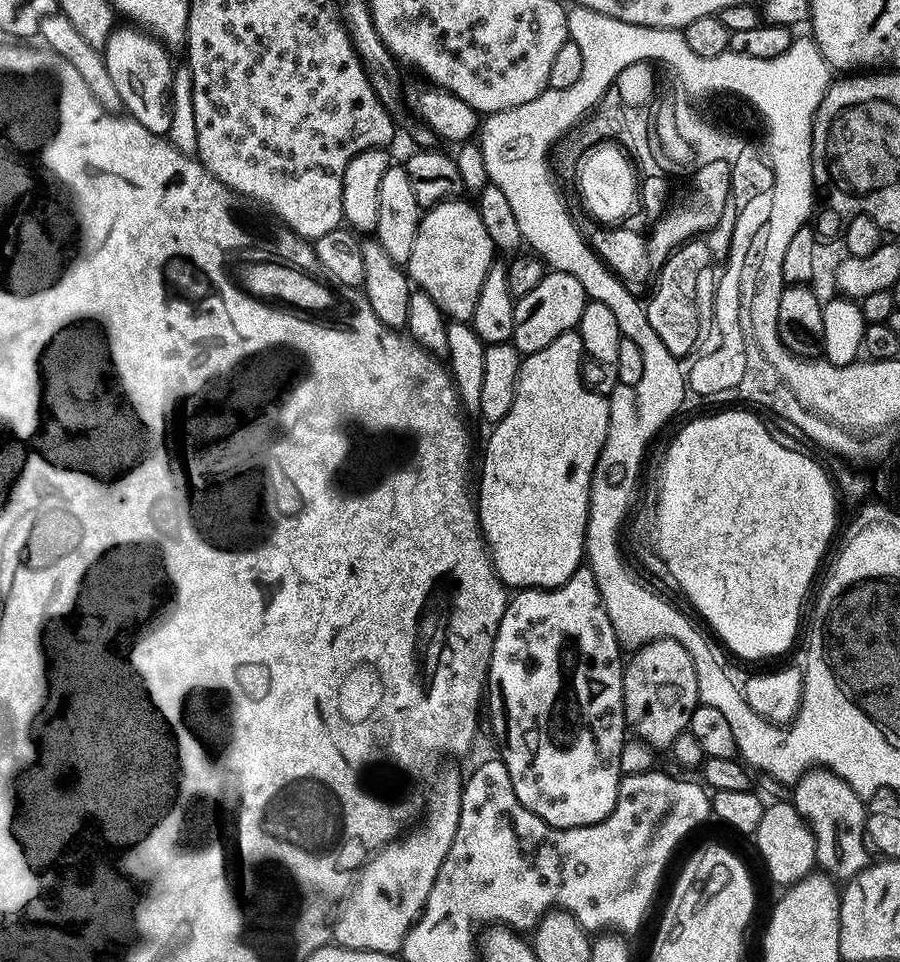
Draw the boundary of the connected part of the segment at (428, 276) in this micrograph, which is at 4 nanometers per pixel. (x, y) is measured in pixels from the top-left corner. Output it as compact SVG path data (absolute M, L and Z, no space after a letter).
M453 198L442 204L435 204L420 217L418 234L414 234L414 250L406 265L406 275L419 291L425 292L444 313L449 321L471 321L474 306L478 302L478 293L482 291L482 282L494 262L494 249L486 226L478 214L475 203L464 201L464 198Z

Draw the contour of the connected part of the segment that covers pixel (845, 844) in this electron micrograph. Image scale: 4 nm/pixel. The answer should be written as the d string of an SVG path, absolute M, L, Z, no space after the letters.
M827 768L808 769L791 789L790 802L803 820L808 821L816 840L816 863L837 882L847 882L870 863L866 843L865 801L850 785Z

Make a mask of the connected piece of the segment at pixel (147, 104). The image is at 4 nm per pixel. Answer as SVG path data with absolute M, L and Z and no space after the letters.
M132 26L117 27L108 36L102 55L106 71L114 82L123 111L155 136L167 137L170 130L170 93L174 67L169 49L155 36Z

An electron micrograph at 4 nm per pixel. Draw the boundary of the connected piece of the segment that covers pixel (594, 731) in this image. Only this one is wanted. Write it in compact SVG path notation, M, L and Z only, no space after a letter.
M581 566L573 576L562 586L557 588L522 588L519 589L509 599L508 604L504 608L502 614L502 622L498 626L496 636L492 639L492 660L488 664L488 682L486 685L486 708L492 711L492 728L500 735L500 752L498 752L499 759L504 761L506 770L510 774L510 782L513 783L514 794L517 795L518 802L537 815L538 818L544 820L550 827L554 828L581 828L582 826L590 826L591 824L597 824L605 820L609 814L614 810L616 805L616 795L620 793L620 782L622 779L622 773L620 770L619 756L622 754L622 748L626 741L626 725L624 723L624 669L626 667L625 661L620 660L620 652L622 653L622 645L616 638L616 631L612 625L612 618L609 609L606 607L606 601L603 596L600 595L600 587L596 585L596 579L592 573L591 568L587 566Z

